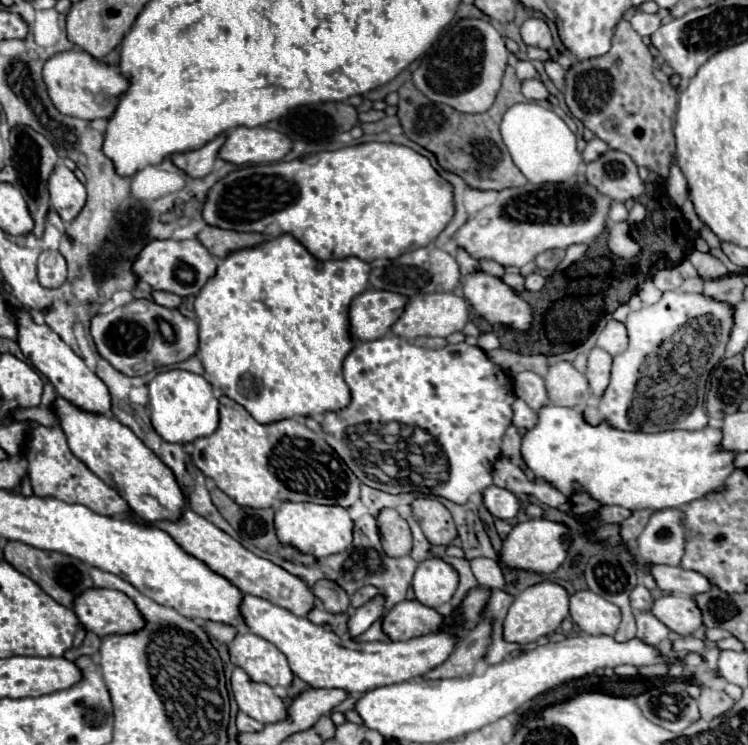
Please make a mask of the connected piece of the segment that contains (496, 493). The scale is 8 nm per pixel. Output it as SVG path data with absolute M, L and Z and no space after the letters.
M490 486L484 490L484 506L490 510L492 516L502 518L502 520L516 518L520 510L518 498L510 490L504 490L498 486Z

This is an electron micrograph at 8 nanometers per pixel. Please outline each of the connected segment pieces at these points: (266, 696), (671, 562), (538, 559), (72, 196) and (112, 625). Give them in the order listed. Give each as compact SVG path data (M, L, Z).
M234 668L230 684L238 708L246 712L250 718L262 724L284 720L284 702L274 694L274 690L268 684L250 680L242 668Z
M676 508L656 512L638 536L638 556L644 564L678 566L684 554L684 514Z
M530 518L522 524L514 524L510 534L502 540L502 550L498 552L498 562L508 568L550 574L554 572L568 556L568 530L562 524L550 522L546 518Z
M58 164L48 180L50 206L60 214L64 222L74 220L86 200L86 188L64 164Z
M88 588L74 600L74 612L86 630L94 634L128 634L144 626L136 604L124 592L110 588Z

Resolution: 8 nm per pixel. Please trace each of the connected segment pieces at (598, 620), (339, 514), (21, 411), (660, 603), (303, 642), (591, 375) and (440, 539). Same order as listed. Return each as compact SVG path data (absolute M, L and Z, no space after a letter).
M580 590L570 596L570 616L582 632L592 636L614 636L620 626L620 608L592 590Z
M284 502L274 516L276 536L280 544L292 546L302 554L312 554L316 558L324 558L330 554L344 552L352 544L352 520L346 508L340 506L318 506L318 504L296 504Z
M50 384L44 386L44 396L42 396L42 402L40 406L36 408L16 408L10 412L10 420L34 420L38 422L40 426L46 426L46 428L52 428L56 424L56 416L54 416L54 410L52 410L52 402L56 398L56 392L52 390Z
M662 596L658 598L650 612L672 632L680 636L690 636L702 626L702 616L696 604L692 604L692 598L688 596Z
M476 586L468 590L456 612L450 616L454 618L452 624L446 622L438 632L410 638L404 642L358 642L348 636L340 638L332 630L316 626L308 618L296 616L290 610L280 608L252 594L242 594L240 616L252 634L272 642L288 658L294 676L302 678L308 686L340 688L350 694L364 694L372 688L378 688L380 684L398 684L424 676L426 672L440 666L454 652L460 640L458 634L452 630L452 626L458 626L462 630L476 628L486 610L488 598L490 598L488 586Z
M598 346L592 348L588 354L586 376L588 376L590 388L596 396L604 394L604 388L608 386L608 380L610 380L610 368L612 368L612 356Z
M418 498L412 502L414 518L430 544L448 546L456 538L456 526L444 504L432 498Z

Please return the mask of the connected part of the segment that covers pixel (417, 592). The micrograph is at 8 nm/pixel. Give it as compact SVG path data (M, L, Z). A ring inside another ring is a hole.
M430 558L418 564L412 588L414 596L420 604L430 608L440 608L442 604L450 602L452 594L458 586L458 574L456 570L442 562L440 558Z

